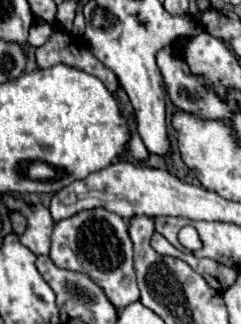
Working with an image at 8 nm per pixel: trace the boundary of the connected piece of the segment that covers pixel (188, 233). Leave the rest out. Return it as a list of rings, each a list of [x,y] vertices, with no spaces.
[[[186,225],[184,229],[180,229],[180,233],[178,233],[178,239],[180,239],[180,243],[182,243],[186,249],[190,249],[190,251],[198,251],[198,249],[202,249],[196,229],[192,229],[190,225]]]

